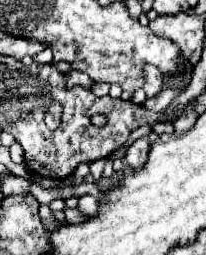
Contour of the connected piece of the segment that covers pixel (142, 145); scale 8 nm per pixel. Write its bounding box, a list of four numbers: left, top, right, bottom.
[126,136,150,168]

